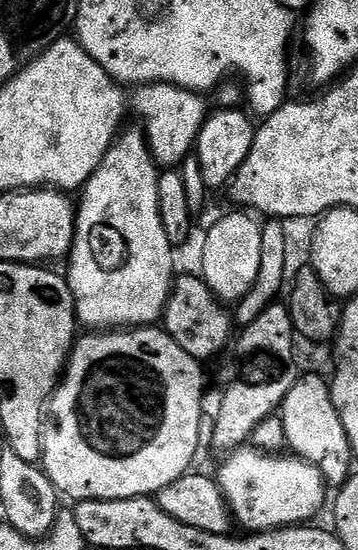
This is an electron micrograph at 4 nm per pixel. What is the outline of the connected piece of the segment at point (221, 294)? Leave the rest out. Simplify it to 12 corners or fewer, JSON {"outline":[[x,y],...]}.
{"outline":[[244,211],[210,226],[199,275],[221,302],[259,278],[262,225]]}

